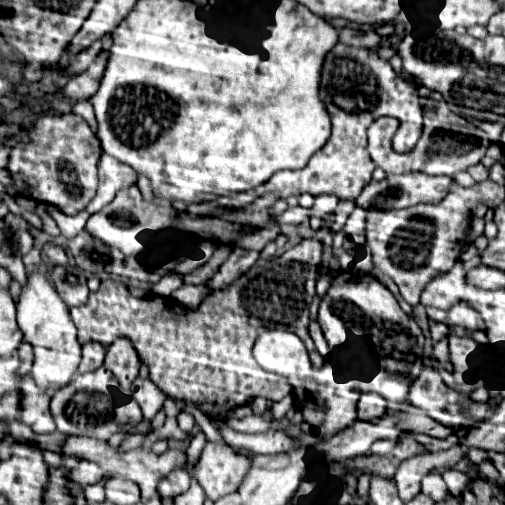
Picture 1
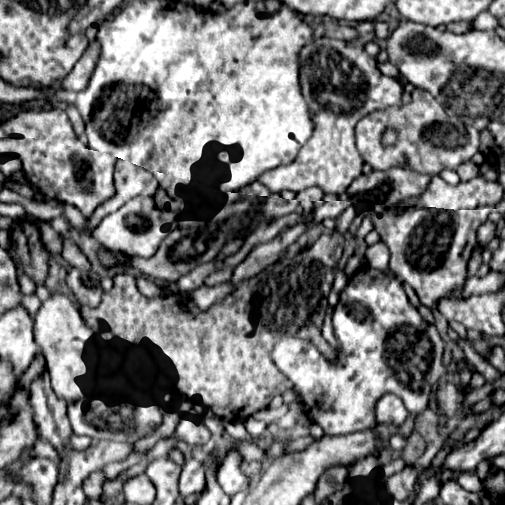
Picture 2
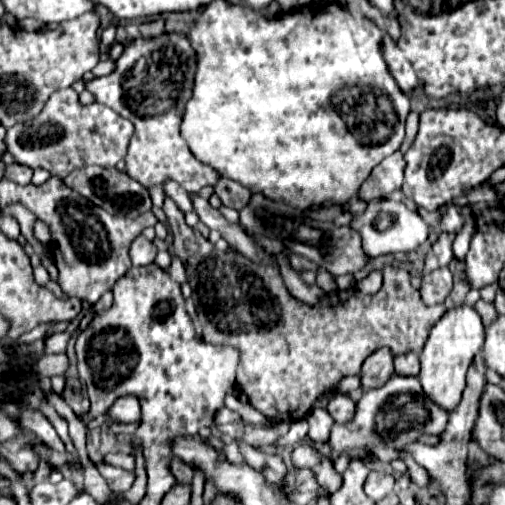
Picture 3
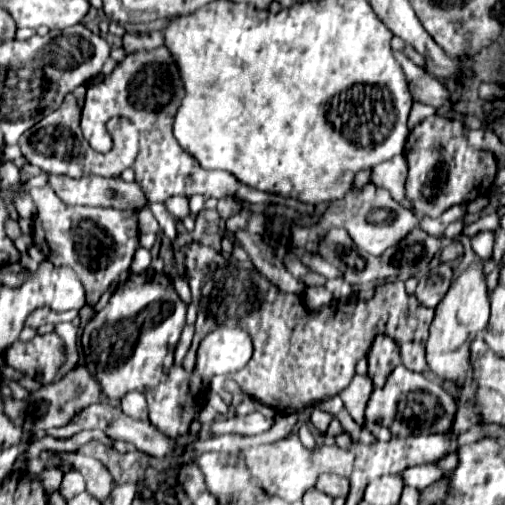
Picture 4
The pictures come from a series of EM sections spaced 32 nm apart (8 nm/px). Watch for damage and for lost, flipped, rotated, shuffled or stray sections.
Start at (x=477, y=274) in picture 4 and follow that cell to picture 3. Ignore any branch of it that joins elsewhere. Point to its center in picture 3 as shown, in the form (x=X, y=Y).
(x=443, y=362)

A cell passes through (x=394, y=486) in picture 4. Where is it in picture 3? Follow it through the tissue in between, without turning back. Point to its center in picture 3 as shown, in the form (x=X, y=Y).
(x=378, y=485)

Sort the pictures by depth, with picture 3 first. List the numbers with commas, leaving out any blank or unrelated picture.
3, 2, 1, 4

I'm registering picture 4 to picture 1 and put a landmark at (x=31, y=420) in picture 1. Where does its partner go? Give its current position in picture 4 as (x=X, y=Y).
(x=473, y=420)

